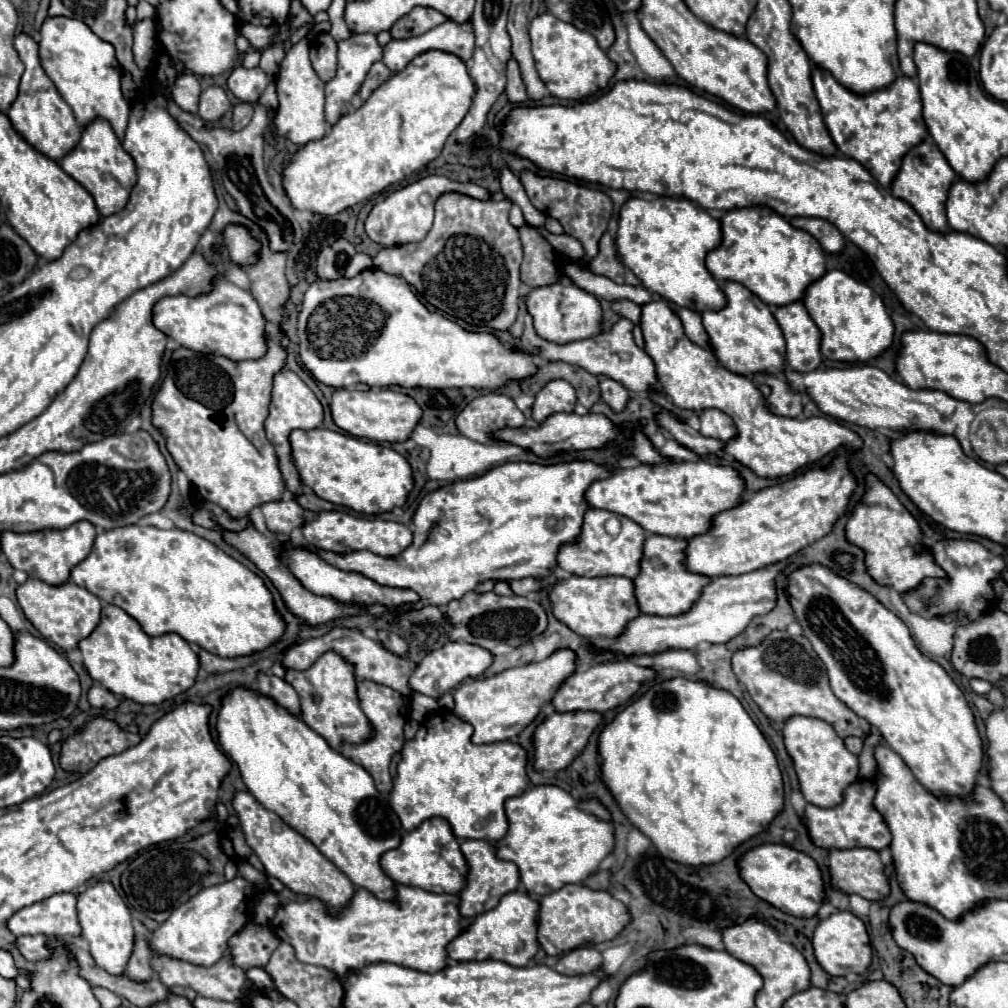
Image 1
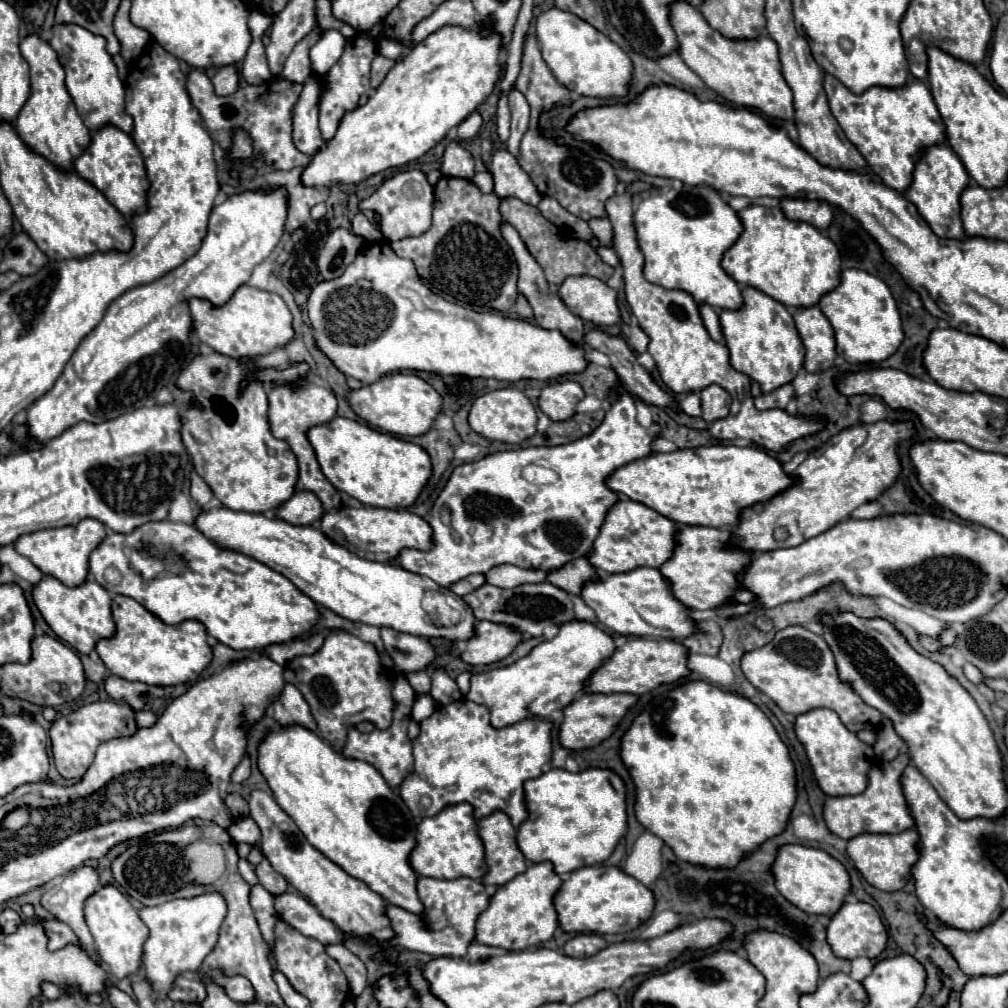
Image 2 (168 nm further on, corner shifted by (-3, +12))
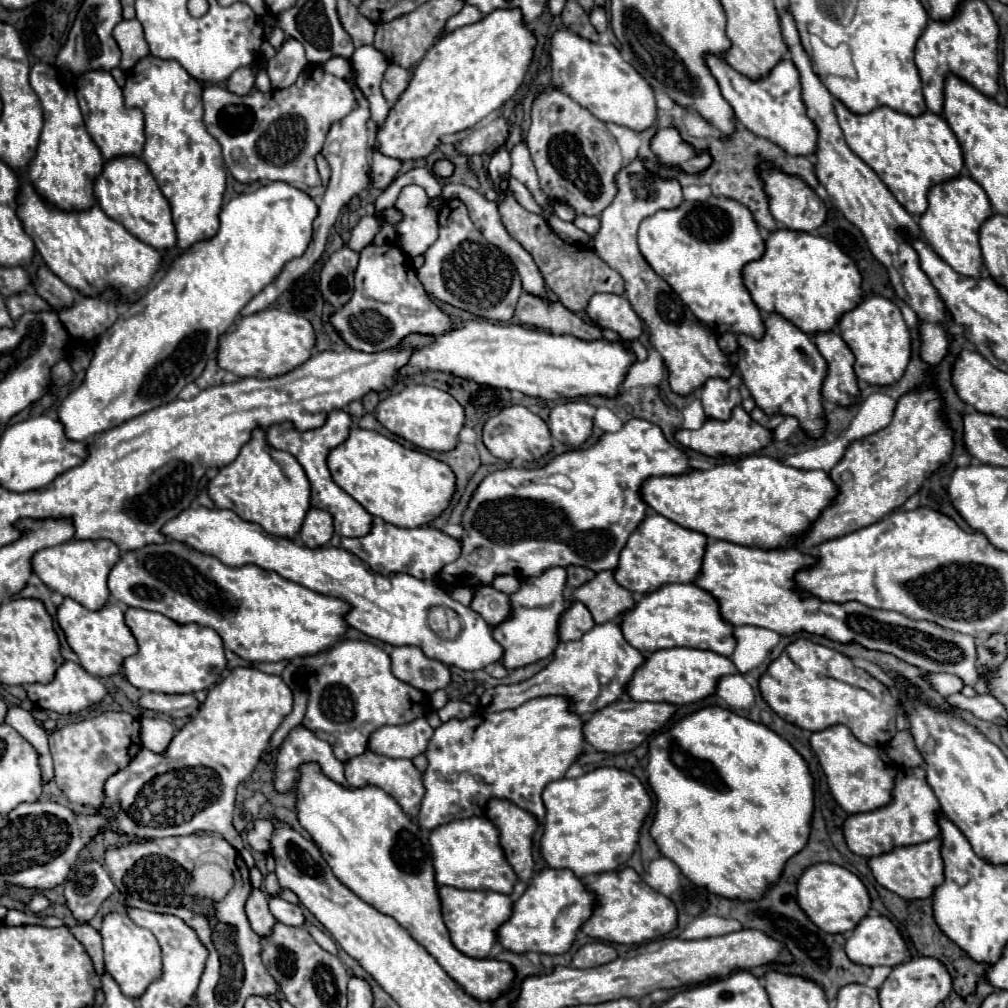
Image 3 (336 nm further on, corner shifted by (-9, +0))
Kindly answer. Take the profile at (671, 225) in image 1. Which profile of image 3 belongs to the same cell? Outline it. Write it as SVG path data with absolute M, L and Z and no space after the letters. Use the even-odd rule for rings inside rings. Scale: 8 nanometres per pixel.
M711 197L711 209L709 203L693 203L683 201L675 209L657 211L655 215L647 217L639 227L639 249L645 261L651 265L651 269L665 279L671 289L679 295L679 299L695 313L699 321L703 321L709 329L713 329L715 335L721 333L745 333L755 339L763 335L763 315L753 303L749 291L743 285L741 269L745 263L759 259L765 251L763 237L759 235L757 223L751 215L751 211L727 197Z

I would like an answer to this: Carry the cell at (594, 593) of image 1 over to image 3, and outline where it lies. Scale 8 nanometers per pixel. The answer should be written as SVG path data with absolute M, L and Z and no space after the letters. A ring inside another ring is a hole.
M669 583L669 585L661 585L653 593L645 593L635 603L633 609L629 609L621 615L621 631L623 631L623 637L629 641L629 645L639 649L641 653L653 653L653 651L669 649L669 647L693 647L693 649L713 651L713 653L731 657L731 653L735 649L735 639L731 635L733 625L729 625L721 619L719 605L715 603L715 599L711 595L707 595L703 589L695 587L695 583Z

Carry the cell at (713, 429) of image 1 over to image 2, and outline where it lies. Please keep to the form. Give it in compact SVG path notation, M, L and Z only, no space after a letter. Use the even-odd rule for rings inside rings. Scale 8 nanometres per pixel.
M709 385L701 391L701 407L703 407L703 419L707 423L713 423L717 419L723 419L729 415L731 407L731 395L719 387L719 385Z

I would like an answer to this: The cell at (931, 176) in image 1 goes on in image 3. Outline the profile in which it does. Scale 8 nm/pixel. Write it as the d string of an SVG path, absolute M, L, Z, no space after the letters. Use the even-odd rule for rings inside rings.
M957 175L945 183L933 185L927 195L927 201L929 207L919 217L919 229L923 239L955 271L967 277L979 277L983 265L981 247L979 247L979 227L993 213L983 187L967 175Z

